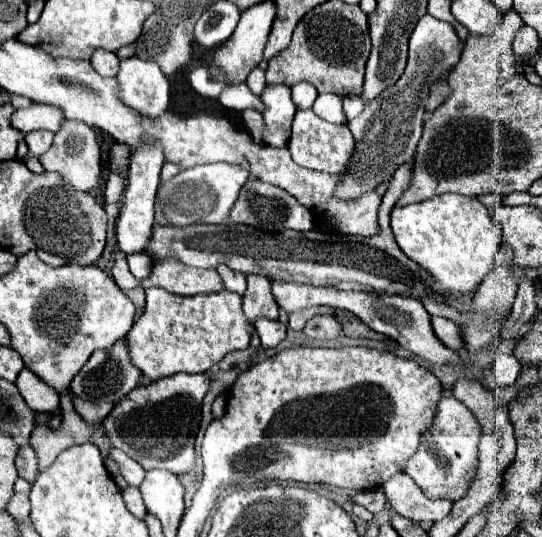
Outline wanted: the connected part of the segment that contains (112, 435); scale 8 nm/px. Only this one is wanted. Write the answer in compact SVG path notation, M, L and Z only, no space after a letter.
M175 373L173 377L163 377L151 381L149 385L137 385L137 389L133 389L125 401L111 409L101 427L111 445L123 449L143 469L159 467L175 475L183 475L191 471L195 463L193 441L201 421L201 403L207 389L209 377L205 373Z

